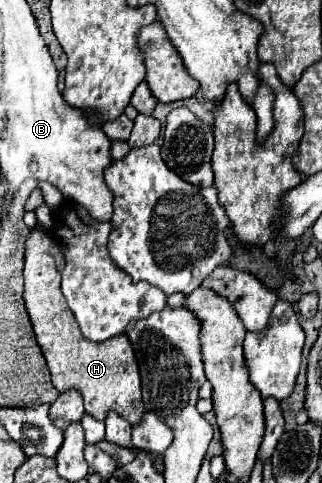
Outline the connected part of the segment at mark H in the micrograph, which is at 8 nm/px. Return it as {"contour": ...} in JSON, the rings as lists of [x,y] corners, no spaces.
{"contour":[[[33,228],[29,242],[25,242],[25,268],[23,268],[23,302],[33,324],[35,338],[43,350],[47,366],[51,370],[53,386],[59,392],[77,388],[85,400],[85,412],[97,420],[105,420],[111,410],[121,414],[127,422],[137,424],[145,412],[141,400],[139,368],[133,360],[133,348],[129,338],[113,336],[105,342],[91,342],[81,336],[75,316],[71,314],[65,296],[61,292],[61,270],[65,266],[61,246],[39,228]]]}

